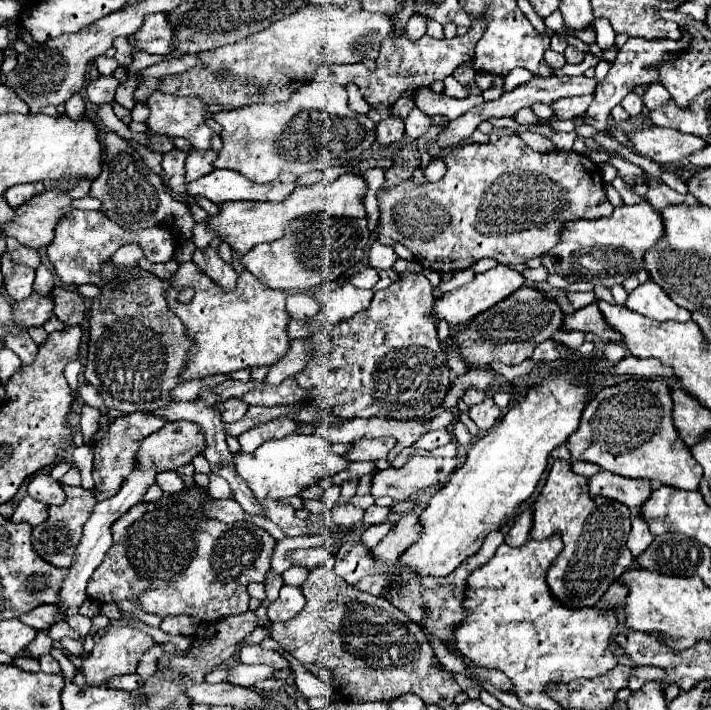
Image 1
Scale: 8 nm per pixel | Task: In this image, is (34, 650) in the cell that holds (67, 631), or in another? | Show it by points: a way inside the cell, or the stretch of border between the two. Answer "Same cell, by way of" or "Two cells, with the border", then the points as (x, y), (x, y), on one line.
Two cells, with the border (48, 631), (53, 641)

